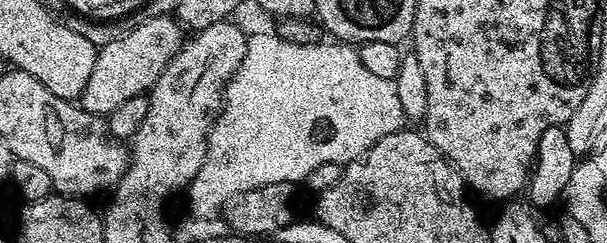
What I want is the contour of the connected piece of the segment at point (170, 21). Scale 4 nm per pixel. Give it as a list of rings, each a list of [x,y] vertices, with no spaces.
[[[173,16],[147,17],[140,27],[128,31],[120,39],[101,46],[98,49],[96,67],[92,67],[92,76],[88,79],[88,87],[84,87],[80,98],[81,108],[88,113],[109,115],[124,103],[124,99],[132,99],[149,94],[154,88],[156,79],[168,67],[168,63],[182,49],[184,29]]]

